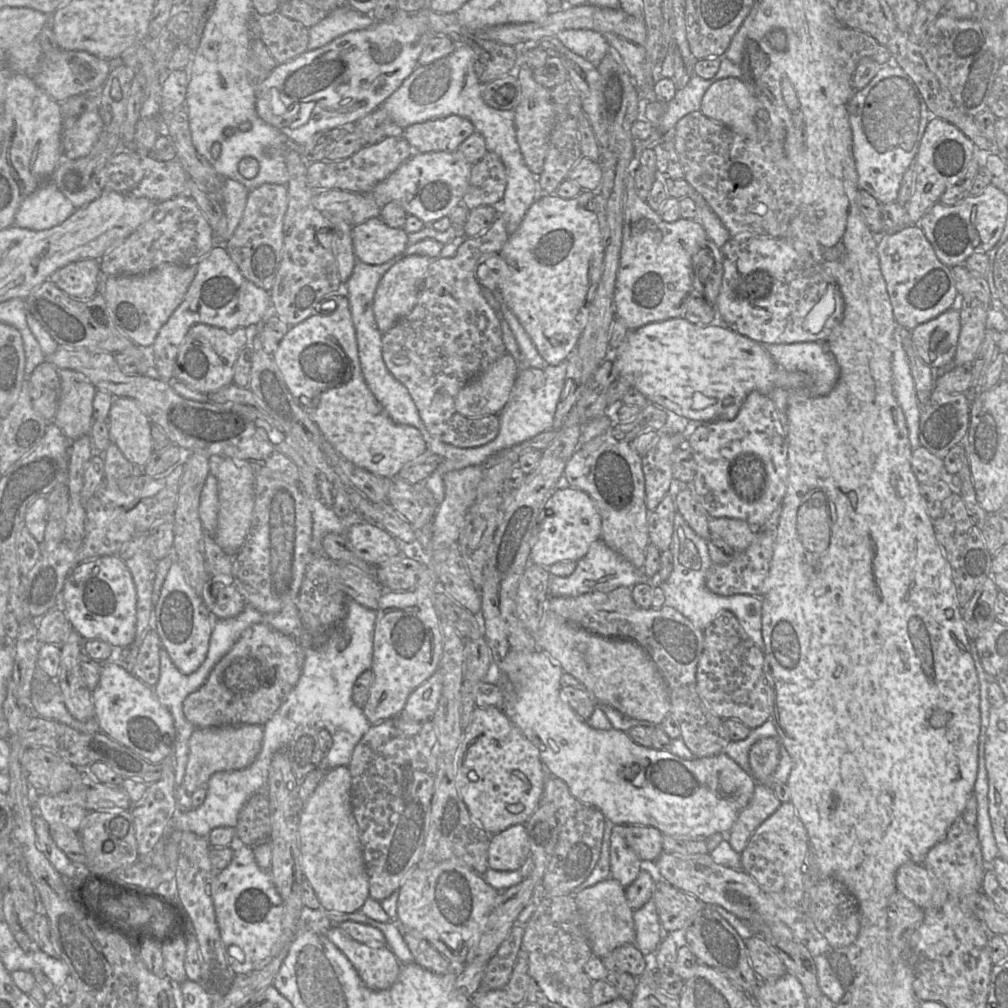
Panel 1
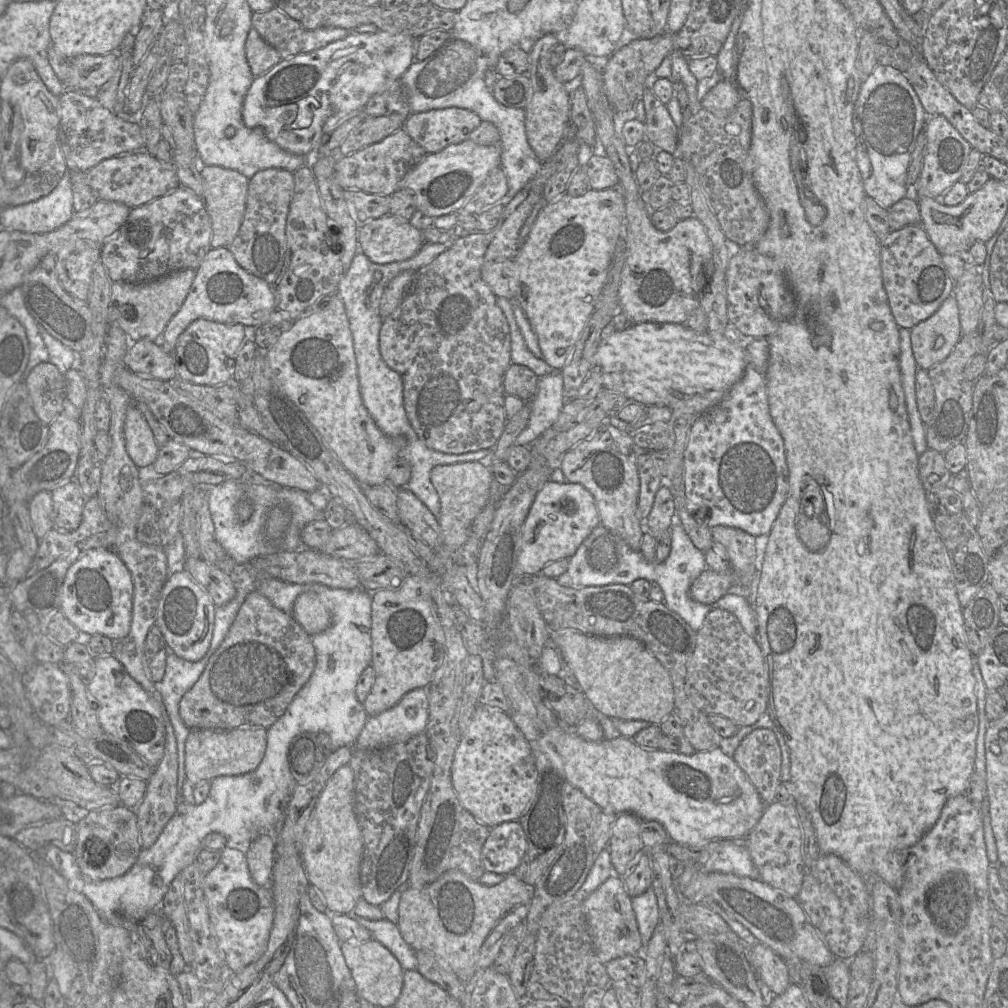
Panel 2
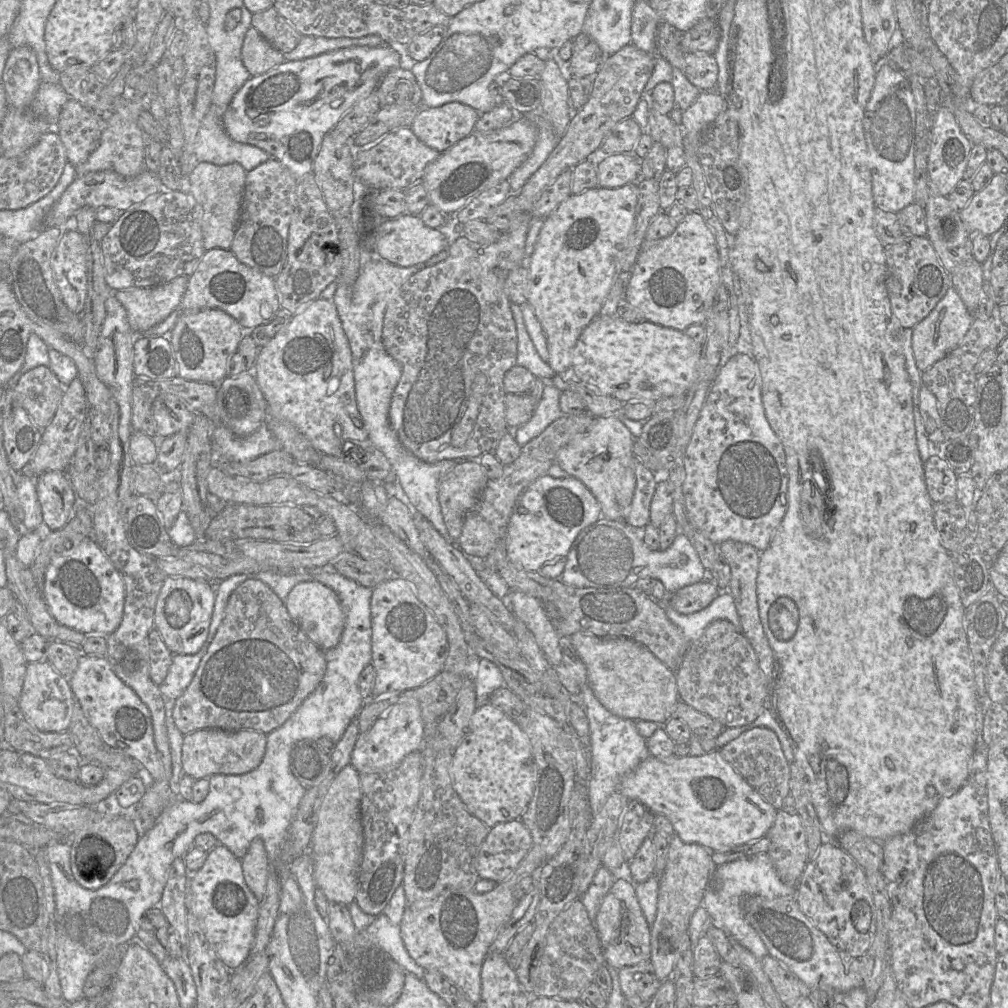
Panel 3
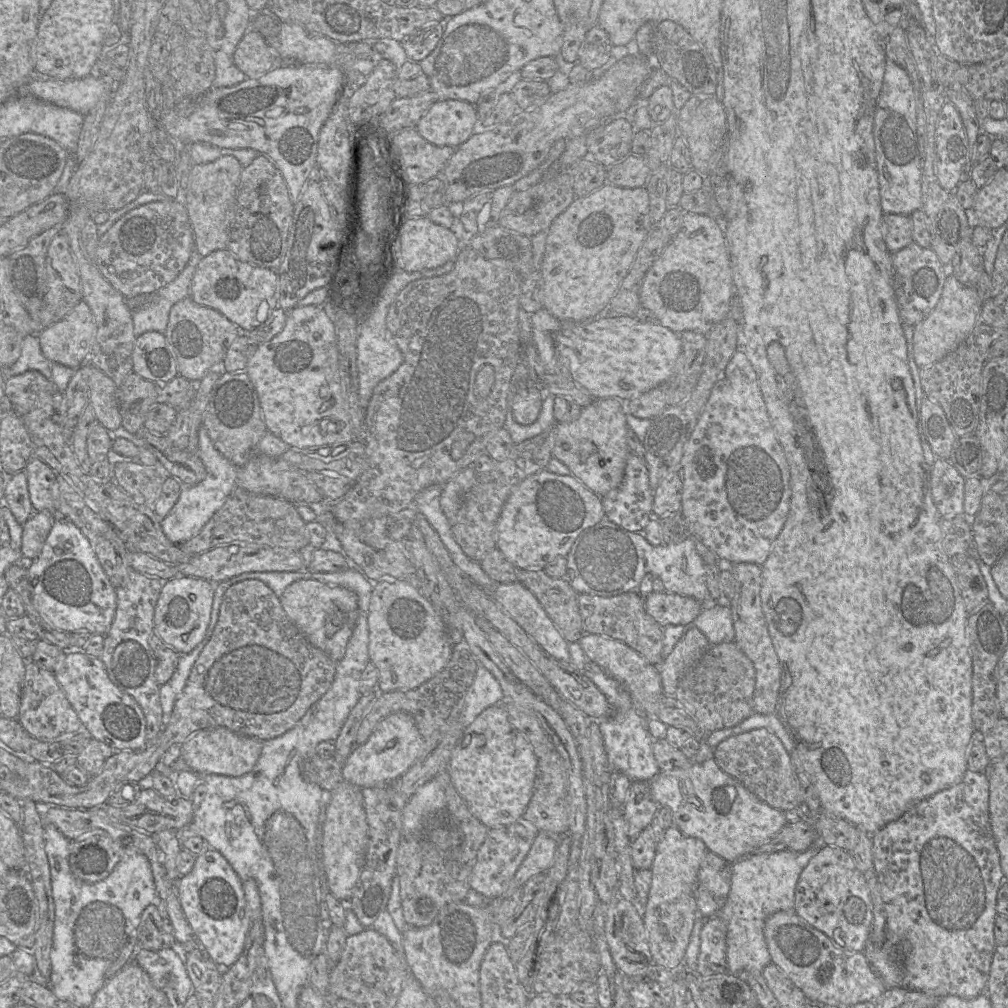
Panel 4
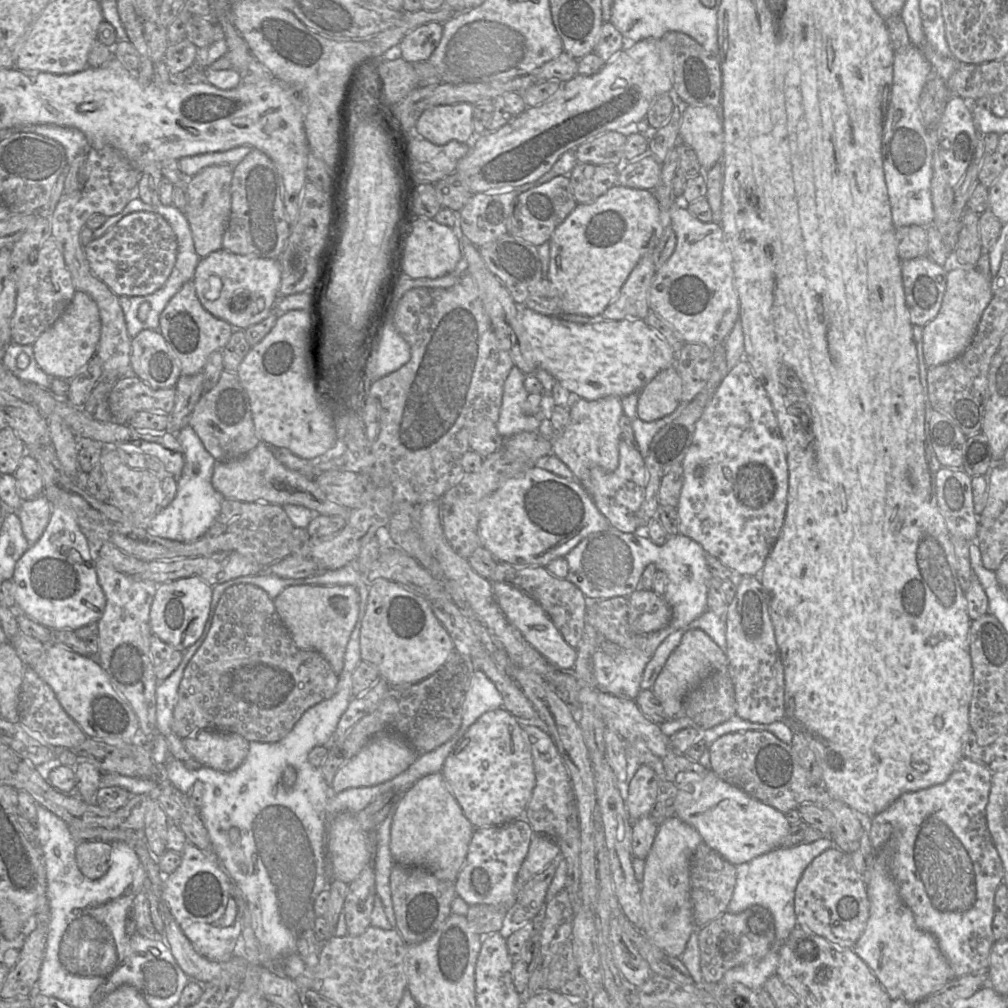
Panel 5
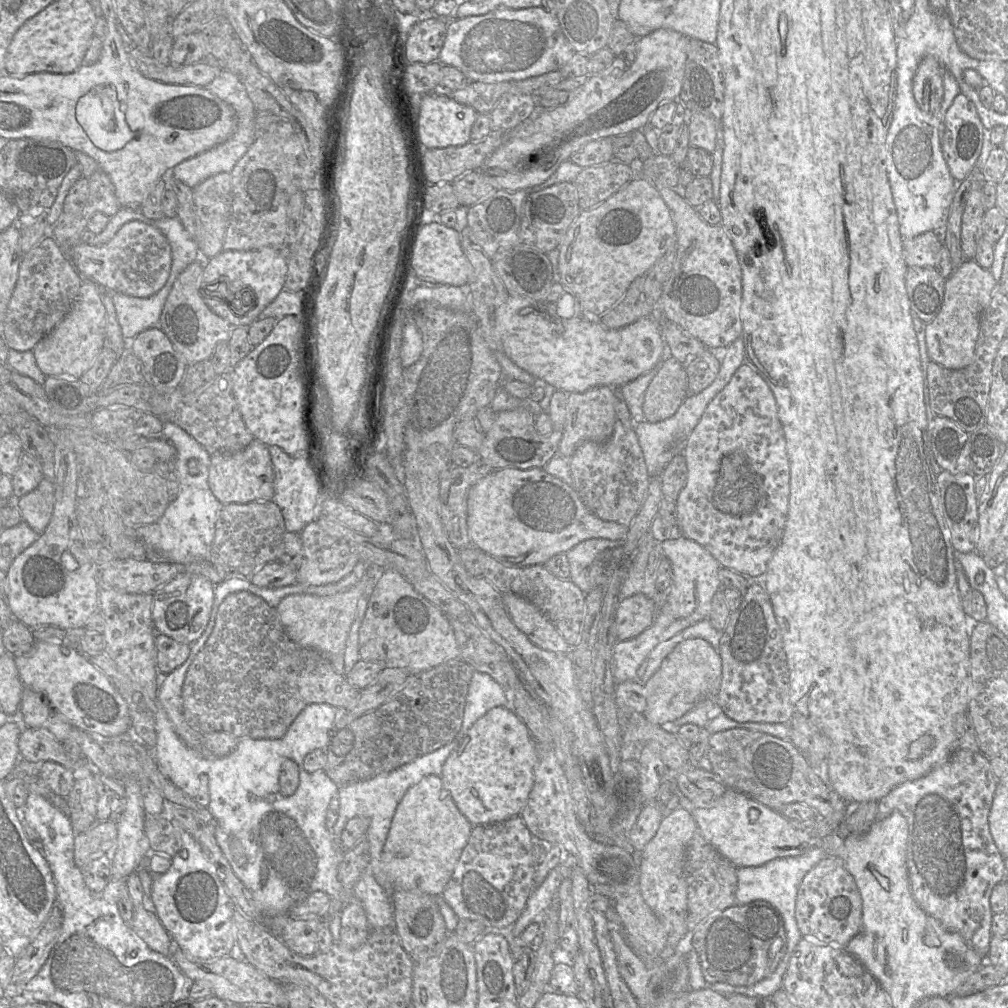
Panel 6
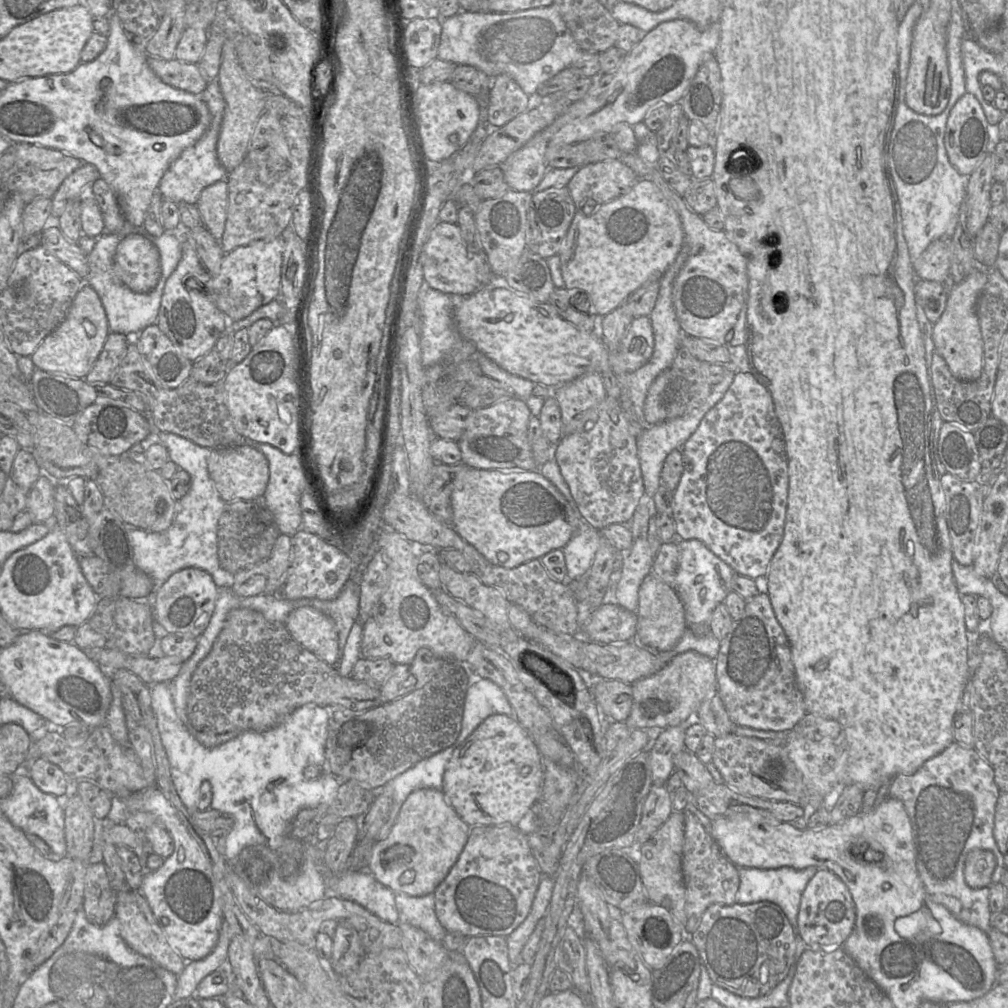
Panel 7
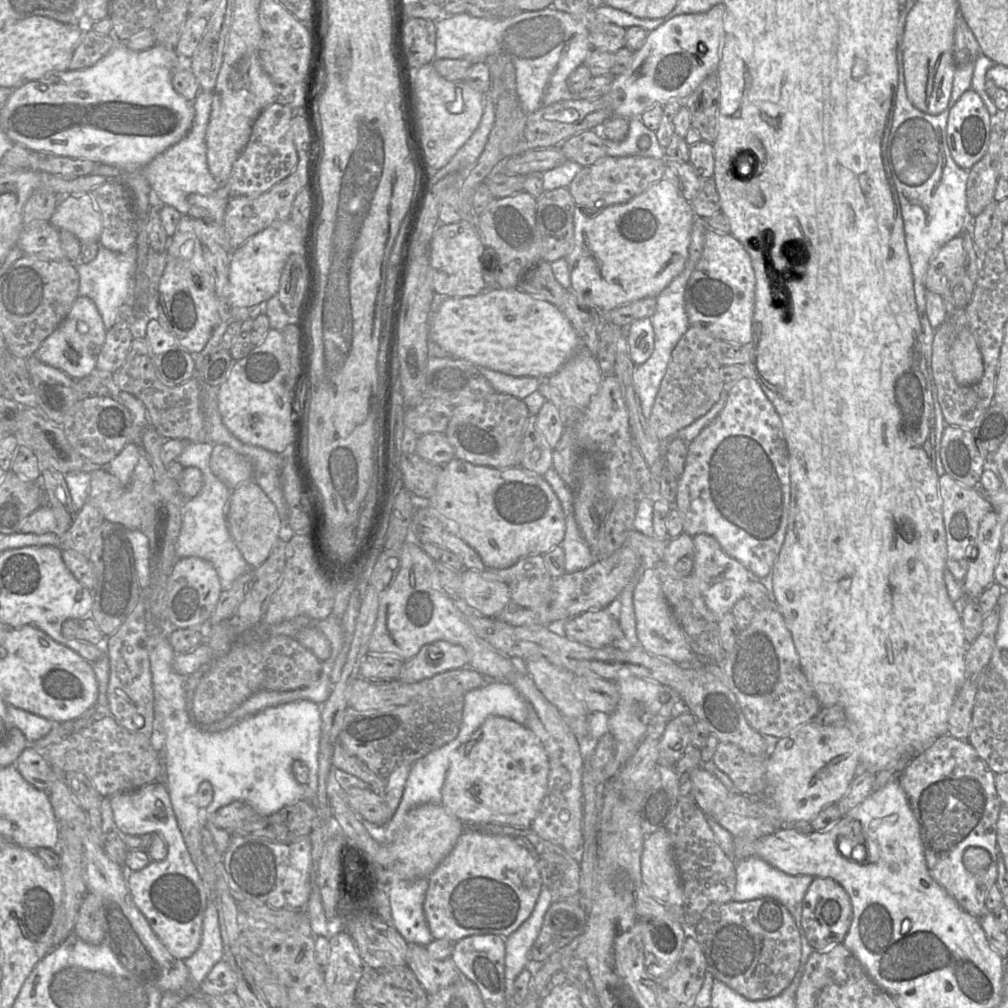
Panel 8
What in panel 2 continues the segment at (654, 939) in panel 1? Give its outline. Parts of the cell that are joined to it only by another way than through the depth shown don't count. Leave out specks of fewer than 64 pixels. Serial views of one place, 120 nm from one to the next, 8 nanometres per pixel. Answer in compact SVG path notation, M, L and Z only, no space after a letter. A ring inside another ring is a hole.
M650 887L639 896L632 897L632 908L636 916L642 943L646 946L660 920L657 898L653 887Z

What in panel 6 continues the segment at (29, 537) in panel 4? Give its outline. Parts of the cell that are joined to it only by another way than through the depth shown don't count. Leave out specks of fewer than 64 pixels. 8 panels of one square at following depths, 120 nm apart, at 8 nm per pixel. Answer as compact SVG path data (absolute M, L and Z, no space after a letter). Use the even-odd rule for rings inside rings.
M44 477L34 490L15 499L15 505L19 509L23 521L41 534L49 525L53 514L54 483Z

